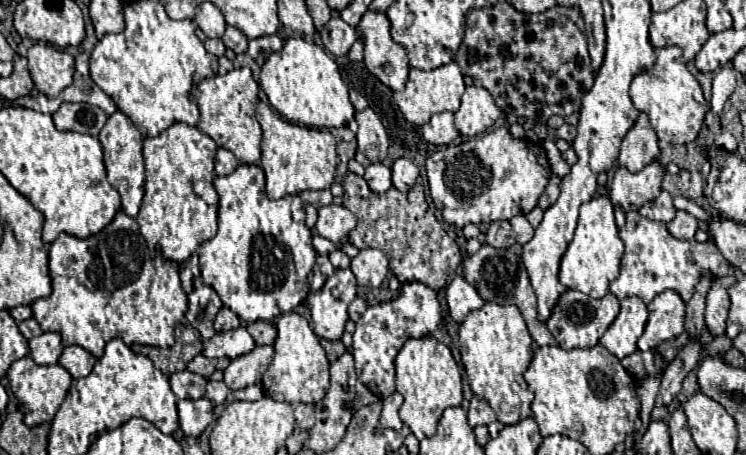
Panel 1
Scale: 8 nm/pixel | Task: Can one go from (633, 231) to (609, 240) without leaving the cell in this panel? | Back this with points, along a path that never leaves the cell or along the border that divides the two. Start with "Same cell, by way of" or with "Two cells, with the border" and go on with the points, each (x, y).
Two cells, with the border (609, 291), (610, 282), (613, 282), (619, 276), (620, 262), (622, 256), (624, 255), (624, 243), (622, 242), (622, 240), (620, 240), (619, 229)

